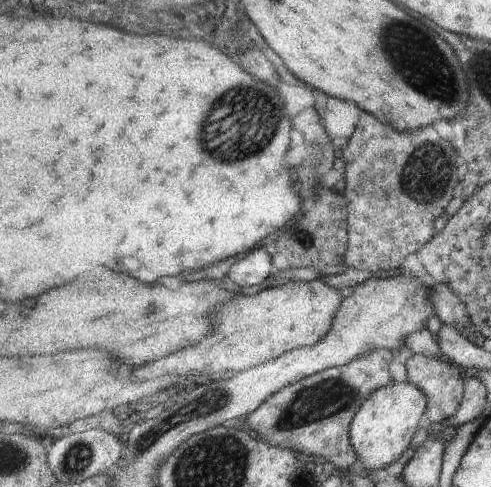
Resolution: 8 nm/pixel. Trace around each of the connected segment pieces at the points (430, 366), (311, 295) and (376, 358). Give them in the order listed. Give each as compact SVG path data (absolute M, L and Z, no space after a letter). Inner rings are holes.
M413 353L413 356L405 362L405 366L409 380L426 393L428 407L424 415L425 423L443 422L443 420L447 420L459 412L459 408L462 407L466 384L457 366L451 361L439 360L437 356L421 353Z
M317 279L311 282L289 281L254 295L235 296L229 304L221 304L217 308L213 318L215 328L209 336L195 344L187 344L184 350L171 352L171 356L129 369L127 378L133 382L149 382L165 376L177 376L193 384L217 372L229 370L236 374L257 368L271 360L279 360L286 352L313 346L325 338L343 300L337 288Z
M373 350L359 356L351 364L328 368L283 388L246 417L249 430L276 447L293 449L307 456L321 456L346 471L358 458L351 444L351 423L370 396L379 388L395 382L389 371L395 354L391 350Z

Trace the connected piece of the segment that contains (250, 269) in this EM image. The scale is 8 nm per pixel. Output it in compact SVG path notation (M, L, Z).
M260 247L249 252L244 258L236 260L227 274L236 284L249 288L263 284L276 270L273 262L273 249Z

